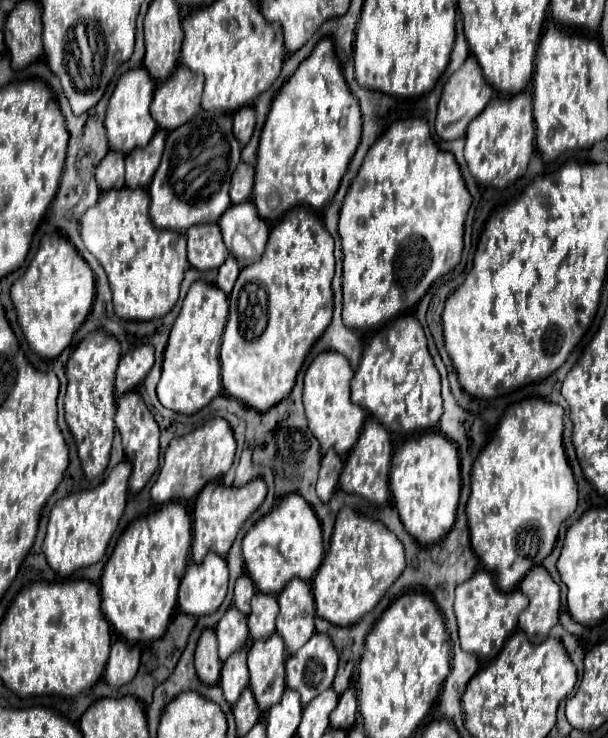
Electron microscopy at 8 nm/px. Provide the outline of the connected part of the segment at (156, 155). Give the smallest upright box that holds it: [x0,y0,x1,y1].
[126,129,166,189]

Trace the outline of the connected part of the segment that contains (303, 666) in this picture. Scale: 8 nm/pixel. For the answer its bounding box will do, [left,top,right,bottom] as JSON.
[286,633,338,703]

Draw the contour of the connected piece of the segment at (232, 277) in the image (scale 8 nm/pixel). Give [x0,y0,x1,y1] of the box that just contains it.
[216,255,240,295]

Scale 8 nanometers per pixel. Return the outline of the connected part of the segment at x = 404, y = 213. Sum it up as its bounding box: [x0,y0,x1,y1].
[338,117,472,331]

